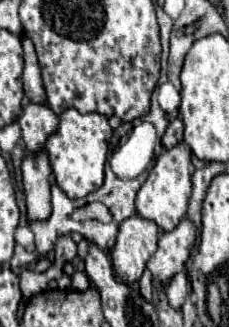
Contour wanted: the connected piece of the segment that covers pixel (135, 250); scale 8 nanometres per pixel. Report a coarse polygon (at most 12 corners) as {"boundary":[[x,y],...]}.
{"boundary":[[138,215],[120,225],[114,273],[140,281],[156,251],[158,227]]}

